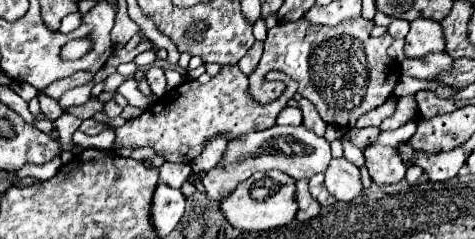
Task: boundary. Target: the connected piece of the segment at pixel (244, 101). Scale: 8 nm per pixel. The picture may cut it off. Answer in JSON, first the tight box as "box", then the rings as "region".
{"box":[116,66,298,162],"region":[[[222,66],[222,70],[208,84],[188,80],[172,92],[164,94],[166,98],[160,98],[138,118],[132,118],[124,126],[116,128],[116,150],[120,146],[148,146],[166,162],[192,162],[202,152],[204,144],[218,134],[224,134],[228,140],[232,140],[232,136],[240,136],[240,132],[270,128],[276,122],[280,110],[298,90],[298,84],[290,76],[284,76],[280,72],[278,80],[286,84],[286,90],[270,104],[260,104],[258,100],[250,98],[248,76],[244,76],[238,66]]]}

